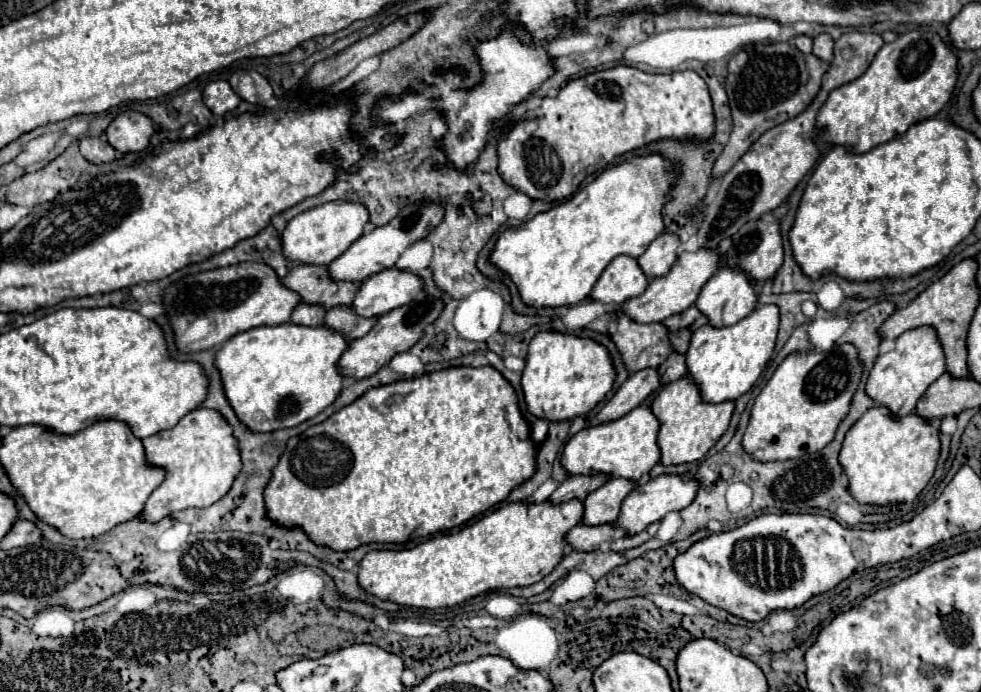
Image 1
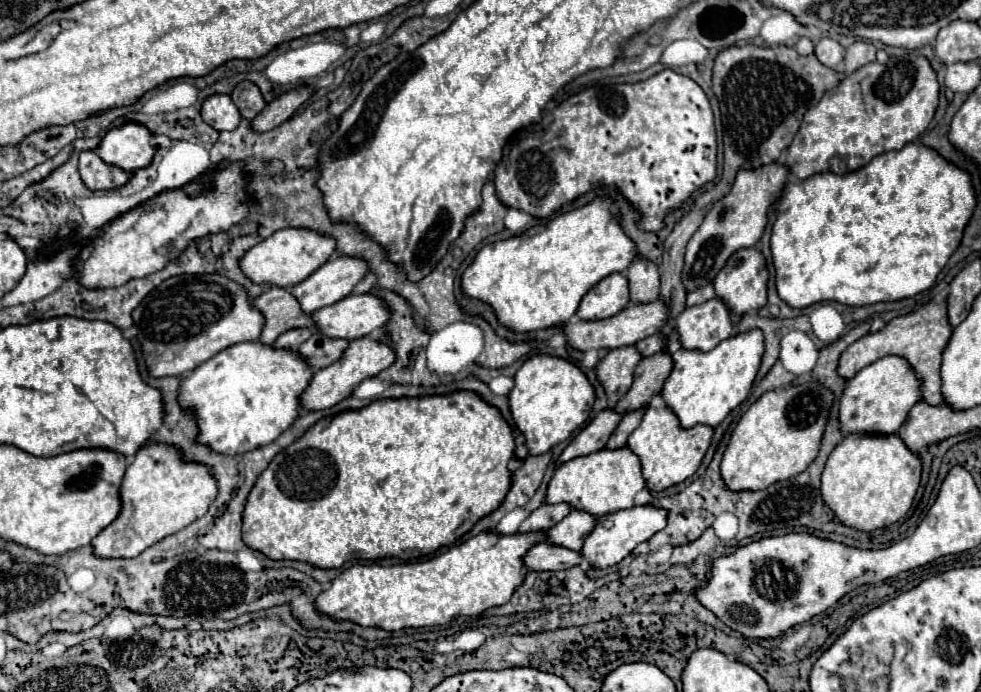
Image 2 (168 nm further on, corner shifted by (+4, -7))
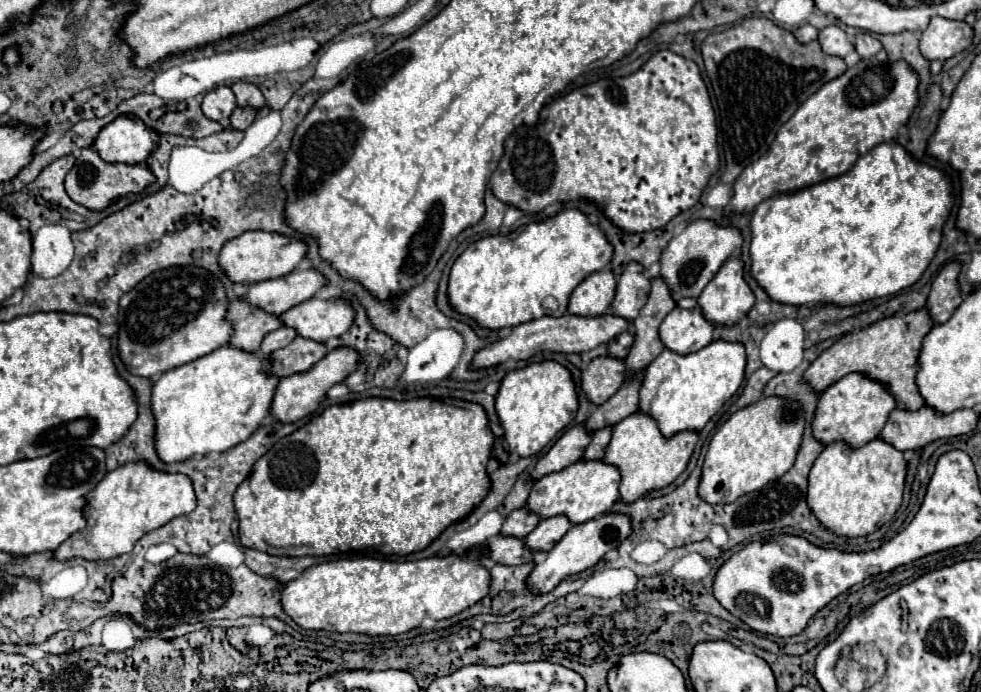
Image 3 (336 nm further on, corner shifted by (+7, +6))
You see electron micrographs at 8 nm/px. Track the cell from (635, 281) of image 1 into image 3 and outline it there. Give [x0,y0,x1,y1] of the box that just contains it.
[569,269,617,317]

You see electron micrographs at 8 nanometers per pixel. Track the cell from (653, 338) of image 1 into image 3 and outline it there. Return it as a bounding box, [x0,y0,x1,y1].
[581,355,627,405]

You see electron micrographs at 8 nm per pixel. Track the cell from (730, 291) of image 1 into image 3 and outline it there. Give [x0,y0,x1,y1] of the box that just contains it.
[659,307,715,355]

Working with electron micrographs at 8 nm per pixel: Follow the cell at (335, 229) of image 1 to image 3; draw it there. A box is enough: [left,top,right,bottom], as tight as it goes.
[219,231,307,283]

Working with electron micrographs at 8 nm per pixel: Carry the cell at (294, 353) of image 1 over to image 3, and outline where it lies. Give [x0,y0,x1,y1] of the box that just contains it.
[153,345,279,461]

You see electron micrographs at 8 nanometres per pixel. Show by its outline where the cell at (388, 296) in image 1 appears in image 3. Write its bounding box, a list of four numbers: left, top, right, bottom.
[279,299,355,341]

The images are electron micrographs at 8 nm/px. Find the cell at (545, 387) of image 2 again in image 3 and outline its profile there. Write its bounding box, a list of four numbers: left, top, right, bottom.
[495,359,579,457]

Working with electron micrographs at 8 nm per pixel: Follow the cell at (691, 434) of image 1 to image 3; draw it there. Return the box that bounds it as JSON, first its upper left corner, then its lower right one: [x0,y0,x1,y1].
[603,411,697,503]

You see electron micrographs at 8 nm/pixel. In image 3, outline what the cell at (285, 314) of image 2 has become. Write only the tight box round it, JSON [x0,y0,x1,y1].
[227,297,283,351]

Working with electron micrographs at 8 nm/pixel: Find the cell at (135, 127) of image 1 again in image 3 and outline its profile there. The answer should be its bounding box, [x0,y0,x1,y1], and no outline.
[93,115,155,165]

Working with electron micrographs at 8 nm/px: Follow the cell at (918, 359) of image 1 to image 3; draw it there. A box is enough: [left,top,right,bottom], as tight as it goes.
[813,373,897,447]

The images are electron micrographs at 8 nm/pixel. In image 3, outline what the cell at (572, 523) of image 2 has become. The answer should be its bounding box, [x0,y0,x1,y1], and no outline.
[525,515,571,553]

